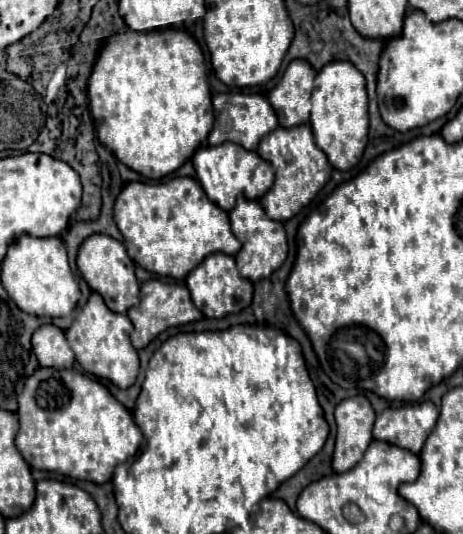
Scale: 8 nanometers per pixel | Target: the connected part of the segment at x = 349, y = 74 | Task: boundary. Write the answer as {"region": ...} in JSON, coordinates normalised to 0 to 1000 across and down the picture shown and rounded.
{"region":[[[711,116],[706,124],[698,124],[693,135],[680,133],[676,169],[672,169],[672,210],[667,210],[667,228],[650,228],[650,232],[654,230],[672,232],[672,240],[676,240],[676,255],[680,255],[680,266],[685,266],[685,273],[706,288],[715,311],[724,311],[724,315],[732,315],[732,318],[754,318],[754,315],[762,315],[762,311],[780,300],[784,281],[788,281],[788,270],[793,270],[793,240],[797,240],[797,225],[793,225],[793,169],[788,169],[788,142],[784,142],[784,139],[780,139],[780,135],[775,135],[758,116]]]}

